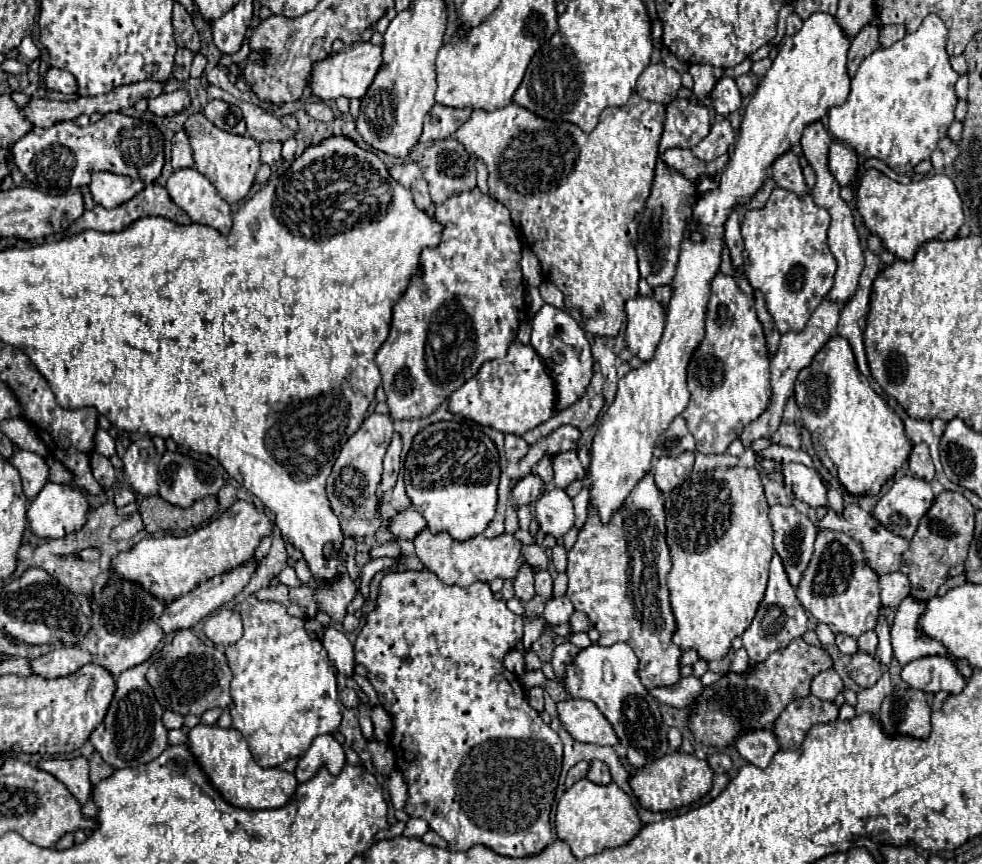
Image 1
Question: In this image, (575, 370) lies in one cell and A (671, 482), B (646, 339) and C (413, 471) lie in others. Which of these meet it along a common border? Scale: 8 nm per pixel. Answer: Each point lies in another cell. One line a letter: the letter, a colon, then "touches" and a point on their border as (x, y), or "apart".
A: apart
B: apart
C: apart

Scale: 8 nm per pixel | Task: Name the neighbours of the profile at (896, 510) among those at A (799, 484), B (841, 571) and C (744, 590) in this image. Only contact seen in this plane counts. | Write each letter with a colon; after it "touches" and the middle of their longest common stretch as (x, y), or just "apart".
A: apart
B: apart
C: apart

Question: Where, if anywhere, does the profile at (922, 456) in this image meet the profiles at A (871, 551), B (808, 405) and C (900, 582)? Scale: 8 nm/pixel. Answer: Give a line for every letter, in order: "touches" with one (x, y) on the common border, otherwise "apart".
A: apart
B: touches (910, 452)
C: apart

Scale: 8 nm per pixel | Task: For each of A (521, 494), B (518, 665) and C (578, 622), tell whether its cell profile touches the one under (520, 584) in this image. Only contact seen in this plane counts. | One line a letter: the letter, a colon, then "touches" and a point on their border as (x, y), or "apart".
A: apart
B: apart
C: apart

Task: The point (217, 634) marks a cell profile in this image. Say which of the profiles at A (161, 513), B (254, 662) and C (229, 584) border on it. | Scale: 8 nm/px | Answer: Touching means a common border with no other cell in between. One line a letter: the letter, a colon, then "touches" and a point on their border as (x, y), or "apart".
A: apart
B: touches (242, 633)
C: touches (214, 611)

